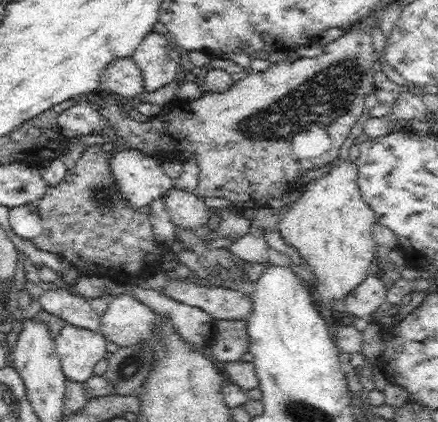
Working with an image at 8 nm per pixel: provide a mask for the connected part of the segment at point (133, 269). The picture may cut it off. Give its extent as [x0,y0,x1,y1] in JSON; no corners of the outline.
[32,144,168,284]

